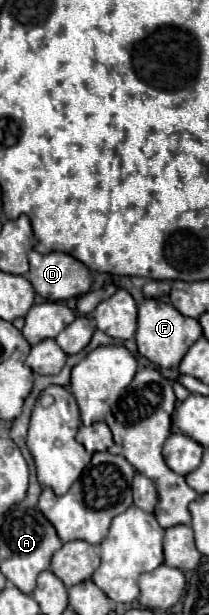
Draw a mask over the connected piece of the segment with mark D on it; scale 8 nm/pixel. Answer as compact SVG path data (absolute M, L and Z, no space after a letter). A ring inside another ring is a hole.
M32 250L28 254L30 270L26 280L44 300L68 300L82 296L90 290L90 270L74 256L64 252L40 254Z

